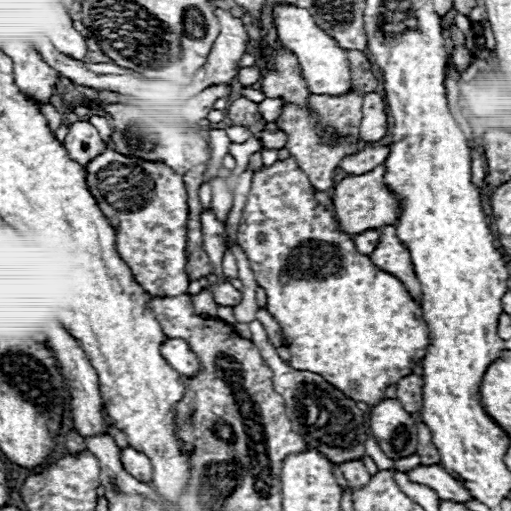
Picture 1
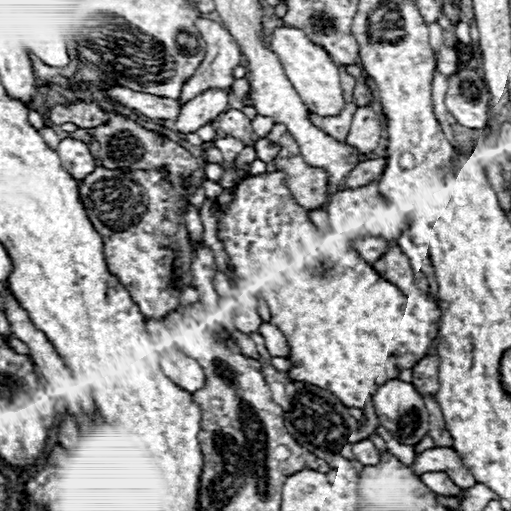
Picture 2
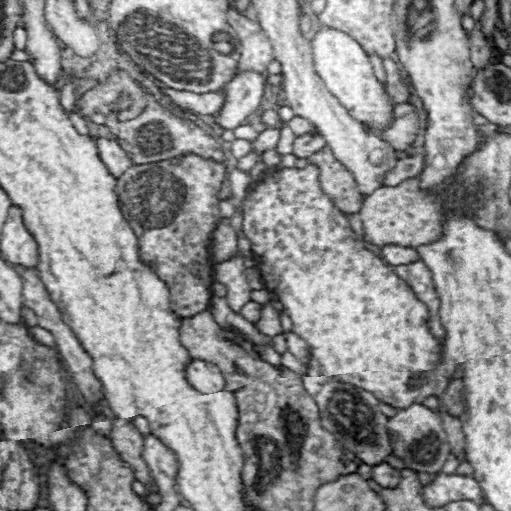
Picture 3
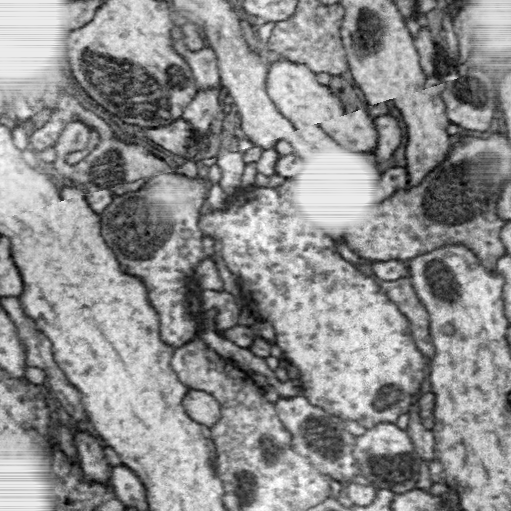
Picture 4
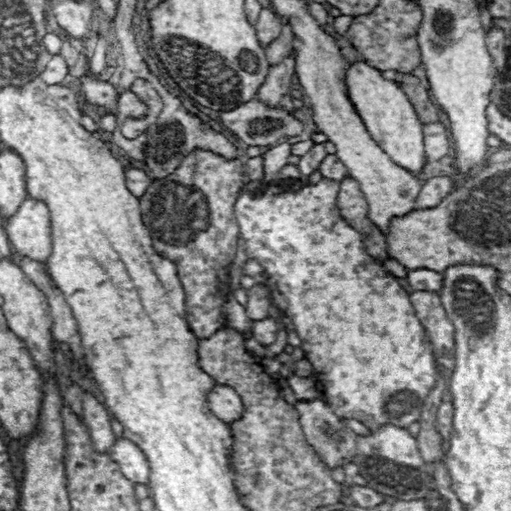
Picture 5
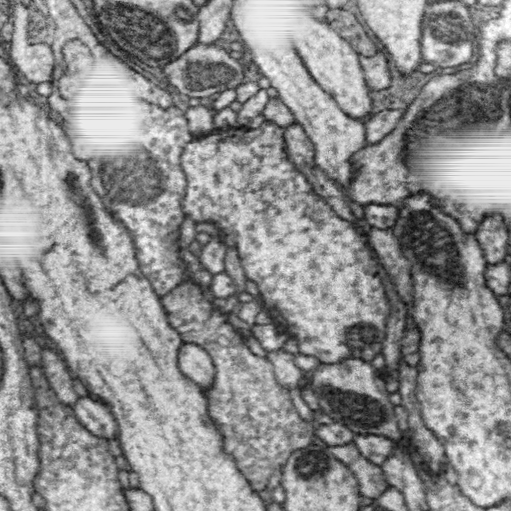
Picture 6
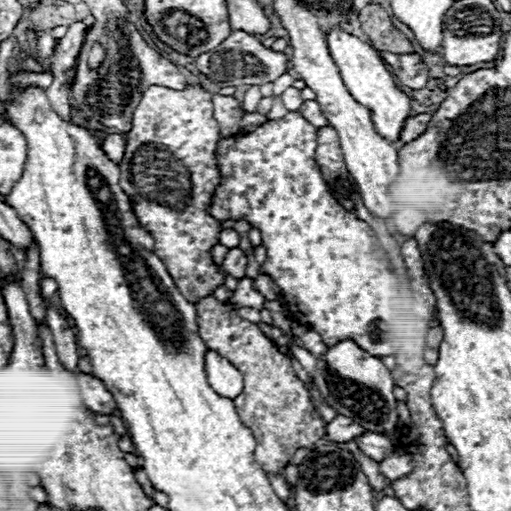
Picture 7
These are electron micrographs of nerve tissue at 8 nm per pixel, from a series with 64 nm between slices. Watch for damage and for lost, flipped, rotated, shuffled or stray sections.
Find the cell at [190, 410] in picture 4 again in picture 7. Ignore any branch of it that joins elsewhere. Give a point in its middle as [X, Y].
[223, 376]

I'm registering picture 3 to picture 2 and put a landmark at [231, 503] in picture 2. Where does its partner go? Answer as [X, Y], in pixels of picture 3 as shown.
[265, 501]

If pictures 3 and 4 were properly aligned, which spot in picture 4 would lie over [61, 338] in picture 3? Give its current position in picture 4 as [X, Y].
[49, 374]

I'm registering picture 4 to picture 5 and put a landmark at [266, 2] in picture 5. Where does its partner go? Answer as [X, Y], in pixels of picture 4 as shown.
[190, 16]

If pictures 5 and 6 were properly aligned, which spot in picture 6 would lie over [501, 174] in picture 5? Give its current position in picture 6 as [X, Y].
[441, 103]

